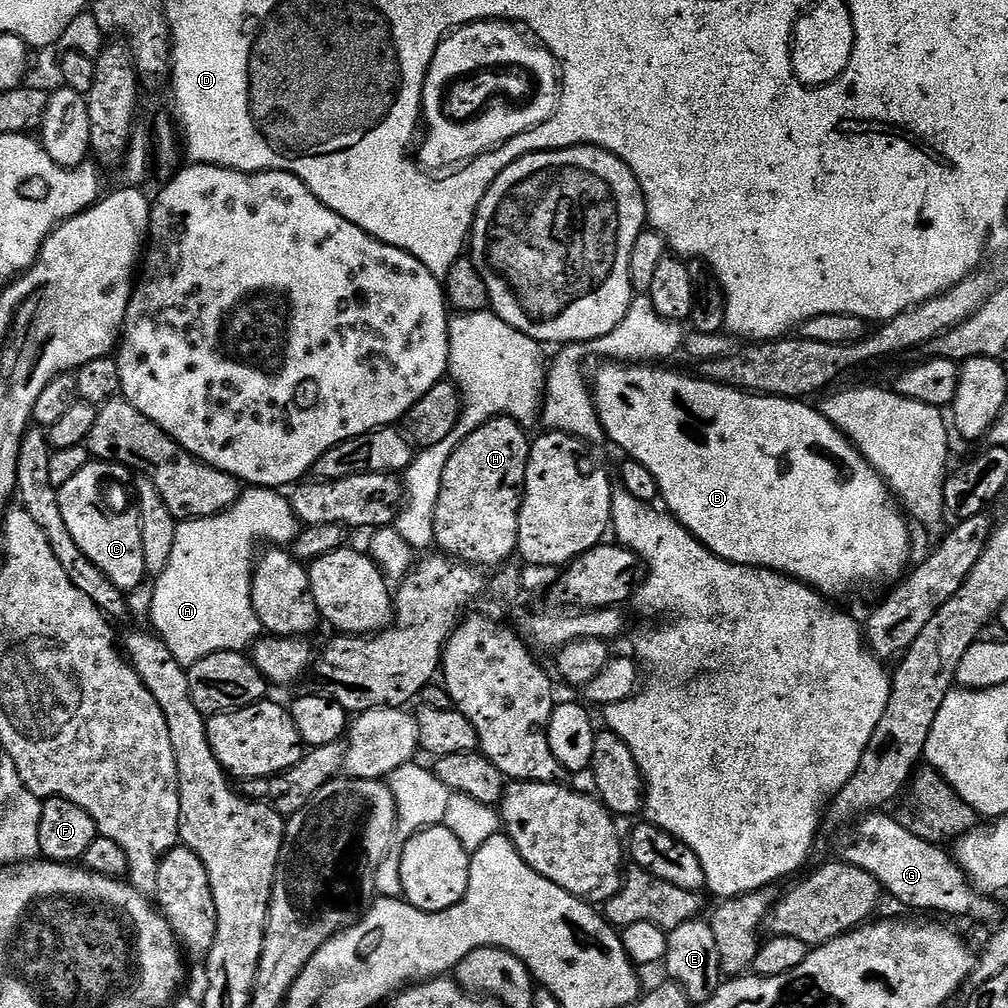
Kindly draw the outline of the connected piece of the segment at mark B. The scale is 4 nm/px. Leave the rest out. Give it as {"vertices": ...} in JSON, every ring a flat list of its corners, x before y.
{"vertices":[[604,362,599,366,601,368,596,372,596,385,593,383,590,389,595,399,598,418,601,420,601,425,604,428,605,437,609,441,612,439,625,452,623,455,627,459,642,462,642,466,646,466,646,470,650,470,650,474,654,474,654,482,658,482,658,486,660,487,660,500,663,507,671,515,675,516,682,526,686,526,686,530,690,530,690,534,694,534,701,540,714,555,720,556,724,560,729,560,731,564,747,564,750,568,767,568,769,572,778,572,790,576,793,580,799,580,800,583,808,585,809,588,815,588,825,598,844,596,847,592,852,592,855,588,862,587,863,584,884,584,887,580,896,582,909,571,910,563,908,564,908,555,912,552,912,536,908,533,910,520,906,515,905,509,898,503,897,497,894,495,892,489,885,484,883,478,872,469,870,462,866,462,863,454,826,419,819,407,811,408,808,405,811,403,804,400,787,400,781,396,757,396,751,392,740,392,737,388,728,388,724,384,716,384,713,380,703,379,696,374,693,374,693,376,683,376,680,372,671,372,670,369,666,368,668,366,625,366,623,363,615,362]]}

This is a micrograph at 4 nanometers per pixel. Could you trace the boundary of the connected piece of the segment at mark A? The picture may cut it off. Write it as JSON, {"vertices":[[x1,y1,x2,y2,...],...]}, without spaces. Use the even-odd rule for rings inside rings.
{"vertices":[[255,486,245,487,234,506,230,506,225,512,177,523,170,563,154,580,156,589,152,592,151,627,155,635,159,636,162,642,166,642,166,646,170,646,170,654,174,654,178,663,187,666,210,654,244,652,251,649,262,632,252,601,252,574,254,561,258,556,256,539,259,536,272,536,273,545,288,546,300,533,301,527,300,519,292,509,291,499,283,491]]}

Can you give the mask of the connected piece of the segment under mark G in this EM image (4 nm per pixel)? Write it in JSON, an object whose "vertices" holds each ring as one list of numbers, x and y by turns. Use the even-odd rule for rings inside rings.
{"vertices":[[877,810,864,814,853,828,848,828,836,844,836,852,845,864,858,866,866,874,874,874,881,889,900,904,917,908,917,913,945,912,948,916,969,916,972,920,992,920,996,904,991,895,978,891,955,859,945,849,932,845,899,824,895,815]]}

